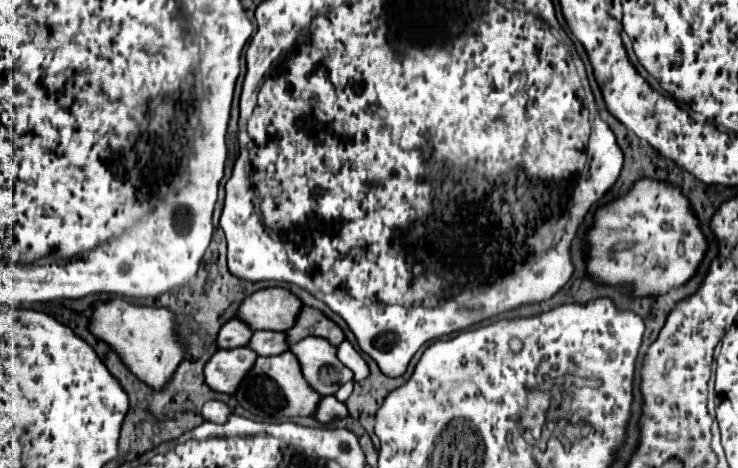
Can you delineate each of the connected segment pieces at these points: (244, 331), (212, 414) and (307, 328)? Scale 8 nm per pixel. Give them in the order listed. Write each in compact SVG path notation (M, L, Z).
M233 318L229 320L221 332L219 332L219 338L217 338L217 344L219 348L223 350L231 350L231 348L239 348L239 346L247 346L249 340L251 340L251 328L249 324L245 324L243 320L239 318Z
M209 402L203 406L203 416L209 420L209 422L217 422L217 424L225 424L227 418L231 416L231 410L227 404L221 404L221 402Z
M305 306L297 318L297 324L287 332L289 344L295 344L307 336L321 336L327 338L333 346L339 346L345 340L343 330L329 320L321 310Z

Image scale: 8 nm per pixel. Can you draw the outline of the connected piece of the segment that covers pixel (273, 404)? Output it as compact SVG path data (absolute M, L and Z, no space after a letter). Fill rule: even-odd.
M283 352L271 358L259 358L249 376L243 380L235 398L245 410L265 422L285 422L295 416L313 416L321 400L321 396L311 386L307 386L307 380L303 378L299 368L299 360L291 352Z

